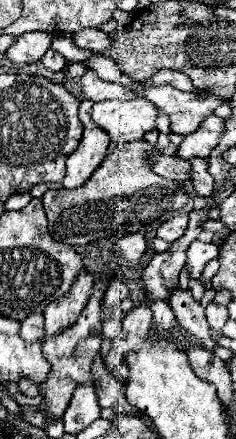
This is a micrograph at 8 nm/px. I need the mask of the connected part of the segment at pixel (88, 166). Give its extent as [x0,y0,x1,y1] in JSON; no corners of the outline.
[64,100,110,188]

